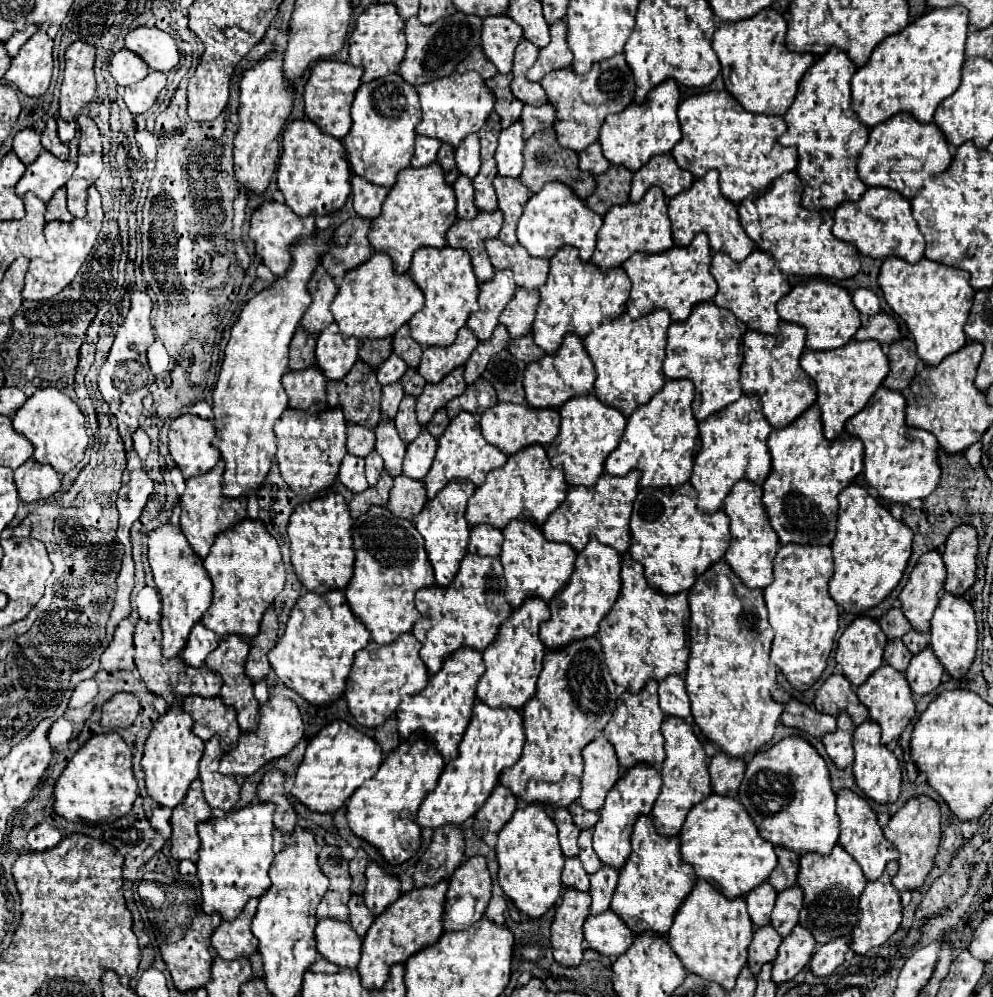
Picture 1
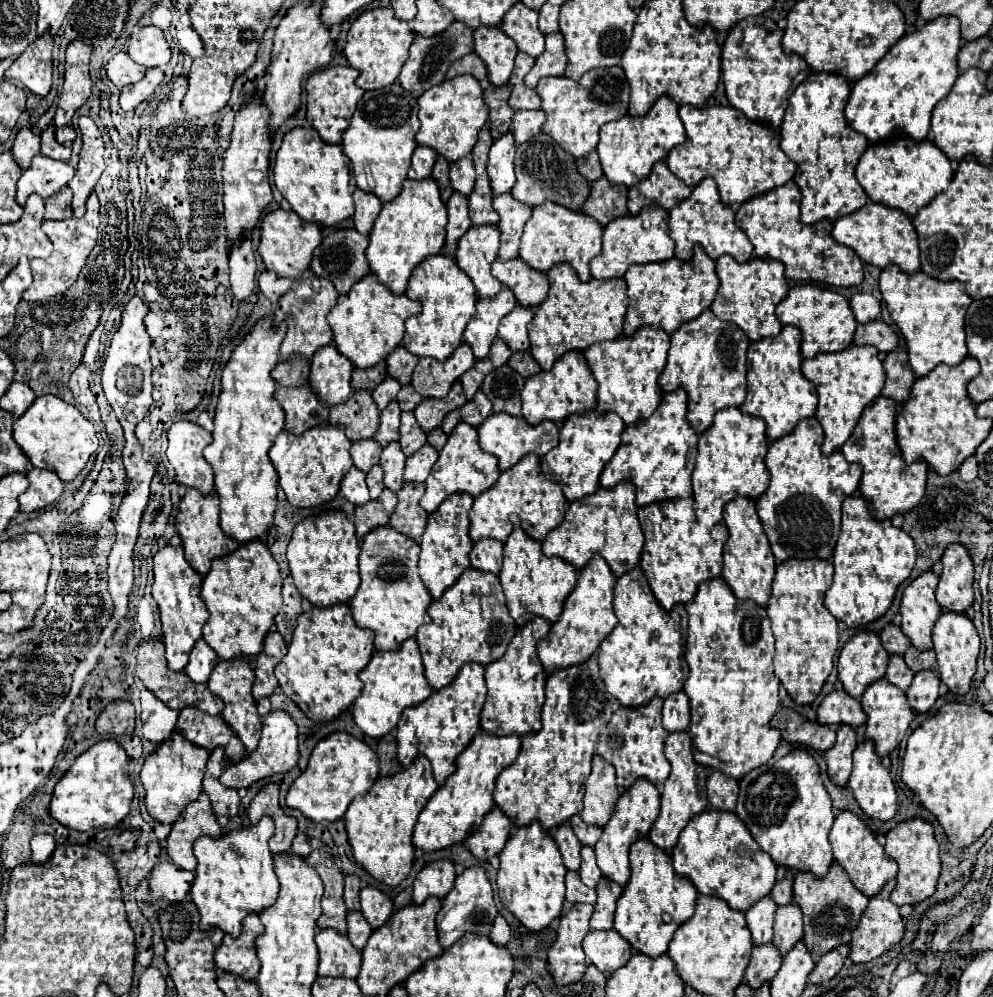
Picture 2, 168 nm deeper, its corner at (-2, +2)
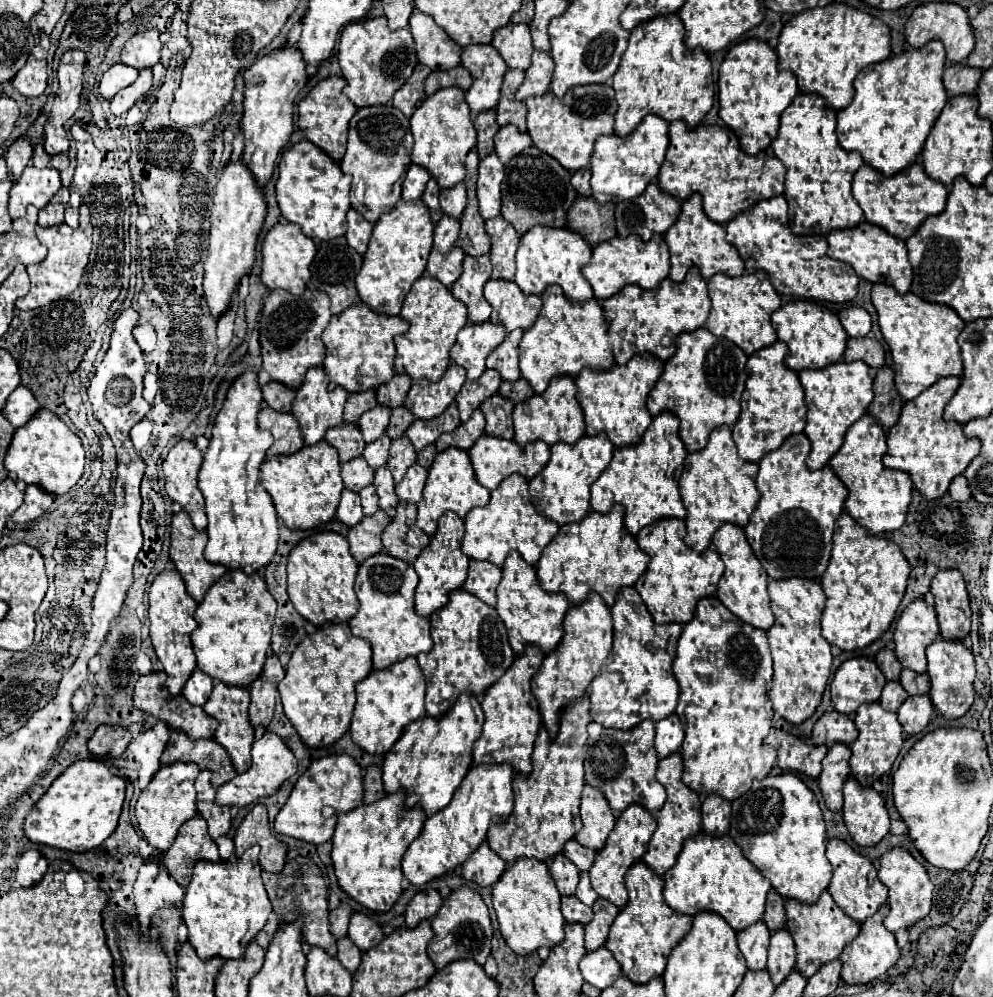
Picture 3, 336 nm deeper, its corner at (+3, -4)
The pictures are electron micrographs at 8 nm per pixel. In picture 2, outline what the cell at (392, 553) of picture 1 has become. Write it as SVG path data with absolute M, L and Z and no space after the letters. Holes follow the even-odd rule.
M385 526L369 532L361 544L359 568L361 568L361 586L353 600L349 602L353 618L359 628L375 632L377 650L395 650L401 644L417 634L417 628L429 622L427 608L431 596L419 576L417 568L419 544L397 530Z

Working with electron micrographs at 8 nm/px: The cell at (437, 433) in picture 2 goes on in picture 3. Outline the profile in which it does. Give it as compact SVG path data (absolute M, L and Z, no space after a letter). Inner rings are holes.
M430 444L430 446L426 446L424 450L420 450L420 452L418 452L418 464L420 464L420 466L424 466L424 468L428 468L428 466L432 464L434 456L436 456L436 446L434 446L434 444Z

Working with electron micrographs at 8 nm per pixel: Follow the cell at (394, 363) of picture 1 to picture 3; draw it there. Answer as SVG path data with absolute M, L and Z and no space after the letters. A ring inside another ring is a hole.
M376 404L372 410L362 414L362 418L358 420L358 426L362 430L364 440L374 442L386 430L388 420L390 420L390 408L384 404Z

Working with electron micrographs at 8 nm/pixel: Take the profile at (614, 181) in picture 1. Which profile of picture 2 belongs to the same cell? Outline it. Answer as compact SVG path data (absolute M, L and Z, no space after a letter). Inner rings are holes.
M599 178L591 184L591 194L581 212L595 218L601 226L607 226L615 218L627 216L627 188L609 184L605 178Z

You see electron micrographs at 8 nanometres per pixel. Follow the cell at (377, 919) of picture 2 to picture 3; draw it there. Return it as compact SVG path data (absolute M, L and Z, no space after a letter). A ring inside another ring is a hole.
M356 912L350 918L350 928L348 928L348 936L352 938L352 942L360 948L360 950L368 950L372 946L376 946L384 934L382 934L382 926L370 918L364 912Z

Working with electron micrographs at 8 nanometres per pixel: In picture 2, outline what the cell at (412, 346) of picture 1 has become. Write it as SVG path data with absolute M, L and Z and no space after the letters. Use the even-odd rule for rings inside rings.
M399 346L389 358L387 358L387 374L395 380L399 380L401 386L409 384L411 380L411 372L417 366L419 358L411 356L411 352L407 352L405 346Z

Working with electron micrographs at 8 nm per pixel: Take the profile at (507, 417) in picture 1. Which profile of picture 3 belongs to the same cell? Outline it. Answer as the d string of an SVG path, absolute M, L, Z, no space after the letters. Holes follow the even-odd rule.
M482 434L474 446L468 450L476 478L482 486L486 486L488 490L494 490L506 476L518 472L526 478L534 478L534 474L538 474L538 470L542 470L542 466L546 466L548 458L550 458L550 446L542 440L530 442L528 446L520 446L514 440L506 440L500 436L492 436L492 434Z

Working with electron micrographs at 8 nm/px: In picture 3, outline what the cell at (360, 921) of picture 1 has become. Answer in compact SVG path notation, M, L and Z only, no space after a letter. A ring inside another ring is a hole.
M344 936L342 940L338 940L338 954L336 956L350 972L354 972L358 968L358 964L360 964L362 952L360 952L358 946L354 946L354 942L348 936Z

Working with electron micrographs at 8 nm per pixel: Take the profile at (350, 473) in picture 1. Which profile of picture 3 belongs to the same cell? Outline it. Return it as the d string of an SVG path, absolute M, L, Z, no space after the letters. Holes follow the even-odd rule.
M348 488L342 490L342 498L340 498L340 504L338 504L336 518L340 522L344 522L346 526L354 526L364 518L362 506L360 506L360 496L356 492L352 492Z

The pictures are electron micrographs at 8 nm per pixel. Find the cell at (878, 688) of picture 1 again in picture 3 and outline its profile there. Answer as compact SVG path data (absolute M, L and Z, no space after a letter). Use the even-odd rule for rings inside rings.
M868 702L862 704L854 716L856 728L858 728L858 738L852 744L852 758L850 758L850 768L852 768L852 776L856 776L856 780L860 780L862 784L870 786L874 782L874 778L880 778L882 774L886 774L900 748L904 742L904 730L898 722L898 714L896 712L888 712L880 706L880 702Z

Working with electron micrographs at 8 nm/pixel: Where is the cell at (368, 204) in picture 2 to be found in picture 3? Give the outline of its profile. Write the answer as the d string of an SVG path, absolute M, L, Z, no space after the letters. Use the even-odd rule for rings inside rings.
M350 208L350 212L348 212L348 230L346 230L348 244L354 250L358 250L360 254L364 254L366 248L368 248L370 234L372 234L372 224L362 214L358 214L358 210Z

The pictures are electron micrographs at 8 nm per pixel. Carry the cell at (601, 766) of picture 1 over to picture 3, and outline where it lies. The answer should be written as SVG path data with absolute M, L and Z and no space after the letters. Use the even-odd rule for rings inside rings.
M584 784L582 792L582 804L580 804L580 816L582 816L582 830L576 834L576 840L588 848L600 850L612 832L616 818L614 812L608 806L606 796L602 790L598 790L592 784Z

